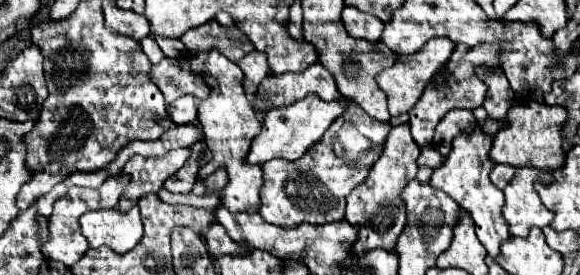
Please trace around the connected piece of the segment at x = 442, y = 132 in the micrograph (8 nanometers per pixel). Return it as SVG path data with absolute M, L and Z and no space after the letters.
M454 109L454 111L446 113L446 117L438 123L432 147L438 149L438 151L446 157L448 151L450 151L450 147L452 147L452 145L450 145L452 139L454 139L460 131L470 131L470 129L474 129L476 125L478 125L478 121L474 119L472 111Z

